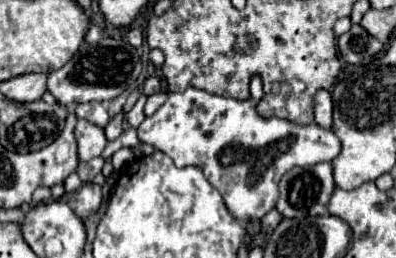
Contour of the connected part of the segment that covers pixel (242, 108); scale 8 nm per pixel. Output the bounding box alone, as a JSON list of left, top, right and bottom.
[137,75,341,223]

